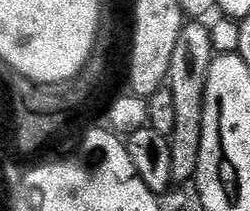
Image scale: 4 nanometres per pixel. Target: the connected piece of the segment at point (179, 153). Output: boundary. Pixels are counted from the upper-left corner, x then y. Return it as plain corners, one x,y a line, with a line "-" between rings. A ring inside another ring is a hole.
189,22
181,29
179,42
175,42
175,54
171,58
168,88
175,98
175,130
169,135
171,146
171,174
174,185
180,186
194,179
199,166
199,150
203,146
203,106
207,74
215,53
211,46
211,34
201,22

